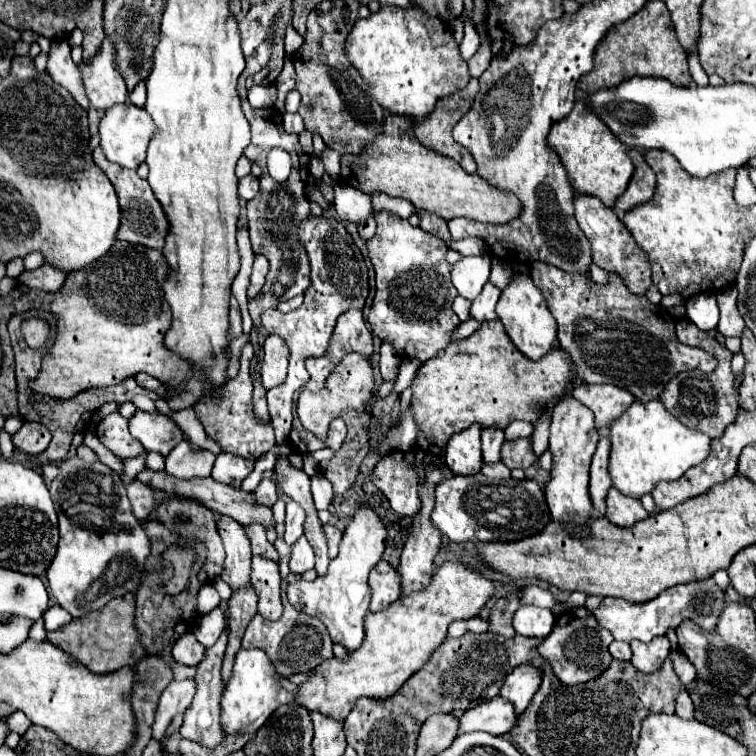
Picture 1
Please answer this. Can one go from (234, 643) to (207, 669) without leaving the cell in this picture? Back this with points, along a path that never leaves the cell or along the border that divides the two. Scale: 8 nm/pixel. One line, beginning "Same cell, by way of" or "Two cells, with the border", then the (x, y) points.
Two cells, with the border (225, 685), (223, 685), (223, 680), (221, 677), (221, 667), (224, 661), (225, 651), (229, 640), (229, 627), (226, 626)

